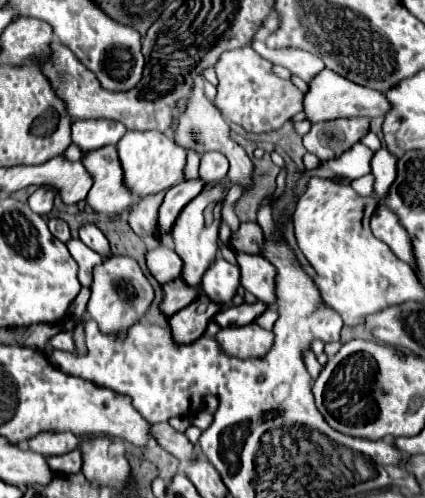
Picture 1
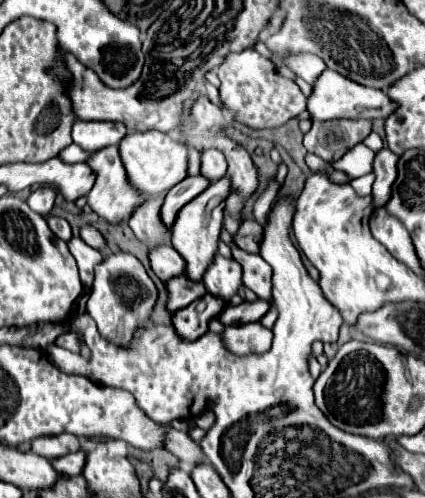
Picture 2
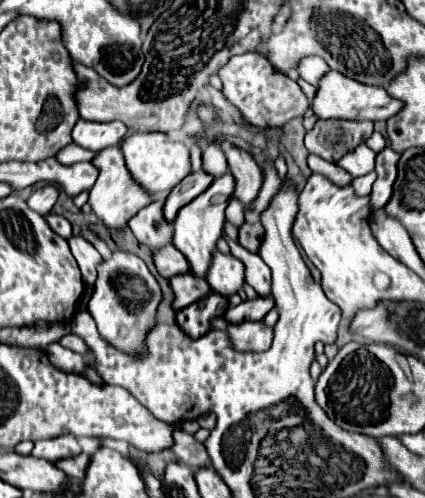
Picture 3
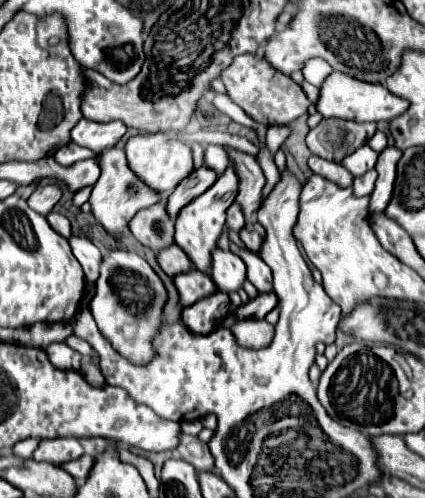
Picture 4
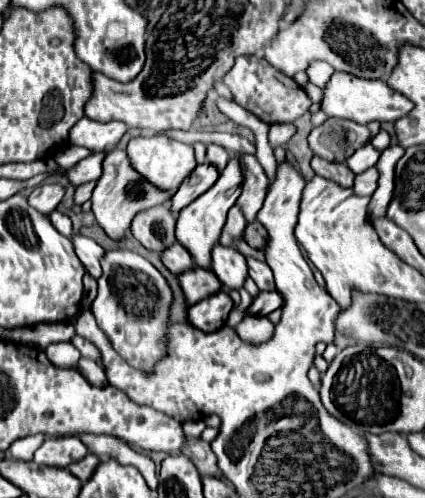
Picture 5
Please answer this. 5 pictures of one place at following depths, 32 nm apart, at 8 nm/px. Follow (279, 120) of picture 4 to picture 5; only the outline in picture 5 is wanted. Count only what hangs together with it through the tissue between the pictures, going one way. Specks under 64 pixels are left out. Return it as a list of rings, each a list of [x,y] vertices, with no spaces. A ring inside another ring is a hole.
[[[254,56],[236,58],[236,64],[224,76],[224,84],[232,90],[236,104],[250,110],[266,124],[294,122],[304,112],[308,112],[308,108],[312,106],[312,100],[308,98],[304,88],[300,88],[292,78],[284,76],[282,72],[278,72],[276,68],[272,68],[270,64],[266,64],[264,60],[258,60]]]

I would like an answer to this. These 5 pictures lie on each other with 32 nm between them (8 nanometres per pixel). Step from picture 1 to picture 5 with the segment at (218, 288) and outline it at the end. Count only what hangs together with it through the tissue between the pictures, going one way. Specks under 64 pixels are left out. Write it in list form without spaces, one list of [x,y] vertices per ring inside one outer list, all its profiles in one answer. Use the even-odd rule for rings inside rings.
[[[216,244],[212,248],[212,270],[224,284],[224,292],[228,292],[230,288],[240,290],[248,276],[246,258],[238,252],[236,246]]]

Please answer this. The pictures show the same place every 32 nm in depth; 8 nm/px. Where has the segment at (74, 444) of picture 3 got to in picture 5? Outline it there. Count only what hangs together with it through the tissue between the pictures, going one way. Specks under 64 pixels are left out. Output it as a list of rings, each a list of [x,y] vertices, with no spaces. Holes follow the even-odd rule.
[[[76,436],[46,438],[42,446],[34,452],[34,462],[42,466],[68,468],[68,464],[82,460],[86,454],[88,454],[88,448]]]

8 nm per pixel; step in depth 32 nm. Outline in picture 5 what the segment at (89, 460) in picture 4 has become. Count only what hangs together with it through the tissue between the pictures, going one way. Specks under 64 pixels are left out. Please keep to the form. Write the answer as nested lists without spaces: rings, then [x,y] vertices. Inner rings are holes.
[[[88,454],[84,460],[80,460],[80,464],[72,464],[72,468],[68,468],[76,478],[84,478],[90,480],[90,476],[94,474],[96,466],[100,464],[100,458],[96,454]]]

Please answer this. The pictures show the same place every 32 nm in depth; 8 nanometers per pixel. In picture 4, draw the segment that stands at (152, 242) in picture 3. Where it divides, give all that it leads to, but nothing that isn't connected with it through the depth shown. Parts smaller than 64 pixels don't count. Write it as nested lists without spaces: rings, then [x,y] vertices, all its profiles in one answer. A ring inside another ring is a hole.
[[[166,200],[152,208],[140,210],[130,224],[134,238],[146,248],[160,252],[174,244],[174,220],[166,212]]]

